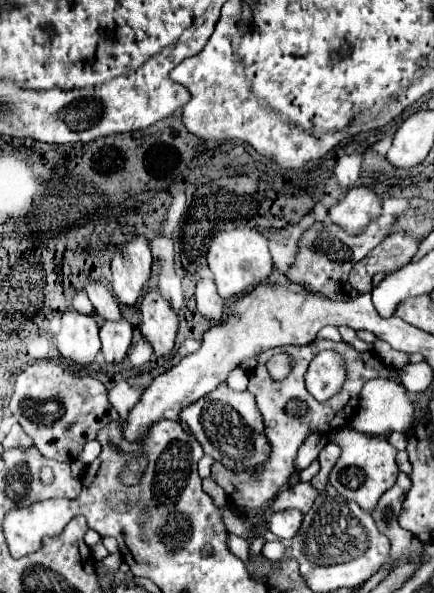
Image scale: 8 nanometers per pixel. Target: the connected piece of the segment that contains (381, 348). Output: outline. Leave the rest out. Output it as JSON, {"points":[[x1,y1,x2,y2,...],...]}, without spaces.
{"points":[[377,340,373,346,375,346,375,352,377,352,379,360,383,360,383,362,385,362,385,364,389,364,389,366,403,368,403,366,405,366,405,364,407,364,409,361,407,354,393,350,391,346,387,346,387,342,381,342,381,340]]}

